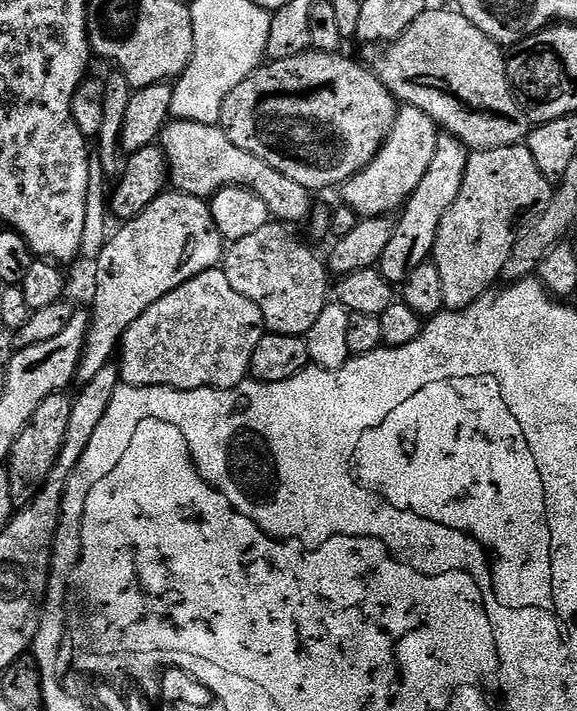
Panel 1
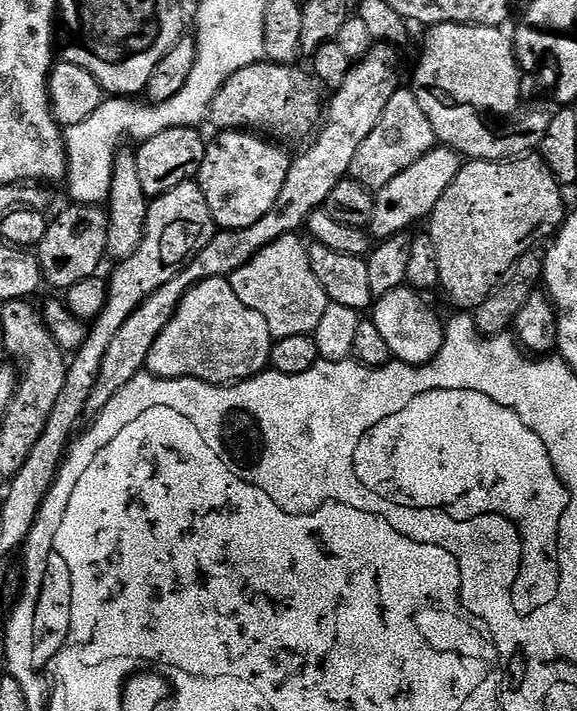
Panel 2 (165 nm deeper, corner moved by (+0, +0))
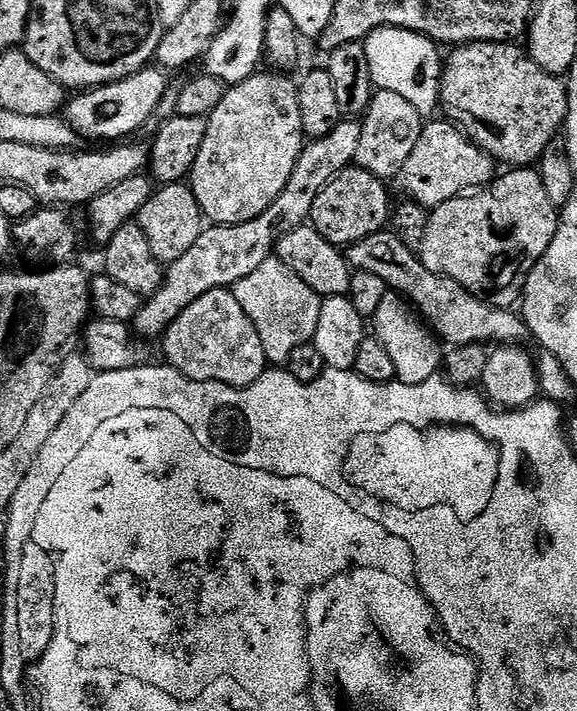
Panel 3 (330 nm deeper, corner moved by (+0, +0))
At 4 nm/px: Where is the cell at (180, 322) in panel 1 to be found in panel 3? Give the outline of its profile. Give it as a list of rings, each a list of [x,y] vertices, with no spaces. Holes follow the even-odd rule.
[[[226,288],[218,290],[210,290],[206,294],[202,294],[202,298],[198,298],[198,302],[190,302],[190,306],[186,306],[186,310],[182,310],[182,314],[178,314],[178,318],[174,318],[174,322],[168,327],[167,332],[162,337],[164,343],[164,356],[171,367],[177,368],[186,378],[197,380],[198,382],[214,382],[215,384],[225,384],[231,388],[249,388],[251,384],[260,376],[263,376],[269,367],[268,359],[262,348],[262,338],[258,336],[258,330],[254,321],[248,317],[246,310],[242,310],[242,306],[238,306],[238,298],[234,298],[232,291]]]

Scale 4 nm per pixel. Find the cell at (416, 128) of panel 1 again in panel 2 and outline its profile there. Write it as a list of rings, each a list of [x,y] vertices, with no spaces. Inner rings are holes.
[[[401,86],[397,88],[394,98],[390,98],[378,126],[370,130],[370,138],[366,138],[358,154],[354,154],[351,179],[357,180],[362,186],[378,190],[386,186],[386,182],[398,178],[398,174],[402,174],[406,166],[414,166],[418,158],[422,158],[431,148],[437,147],[437,144],[434,126],[430,126],[430,118],[426,118],[422,106],[418,106],[415,92],[411,87]]]

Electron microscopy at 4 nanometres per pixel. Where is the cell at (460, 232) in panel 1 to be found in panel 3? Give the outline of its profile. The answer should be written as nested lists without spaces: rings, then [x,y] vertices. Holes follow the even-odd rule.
[[[516,166],[511,170],[501,171],[491,184],[485,184],[471,194],[455,196],[450,202],[442,202],[442,206],[431,209],[426,238],[418,255],[426,270],[442,274],[481,297],[491,297],[491,292],[500,292],[512,284],[513,294],[520,298],[524,295],[528,275],[546,254],[550,242],[554,242],[554,234],[559,225],[558,205],[550,202],[539,171],[532,166]]]

